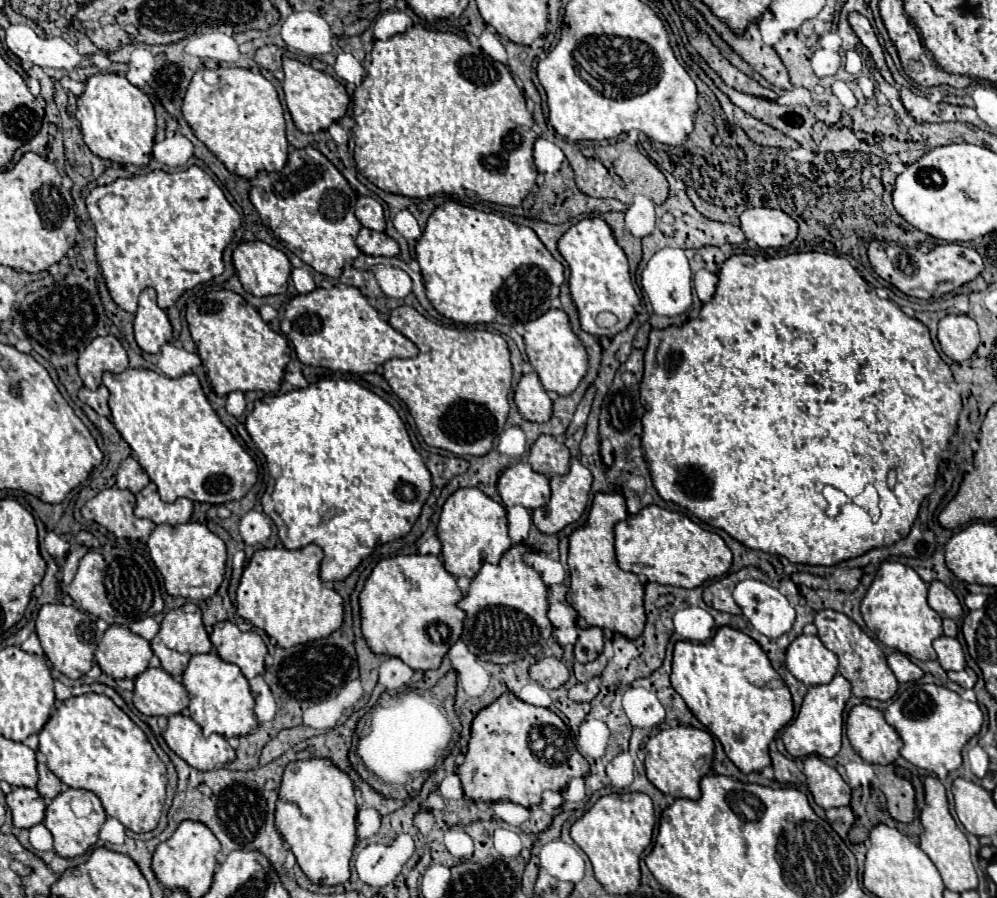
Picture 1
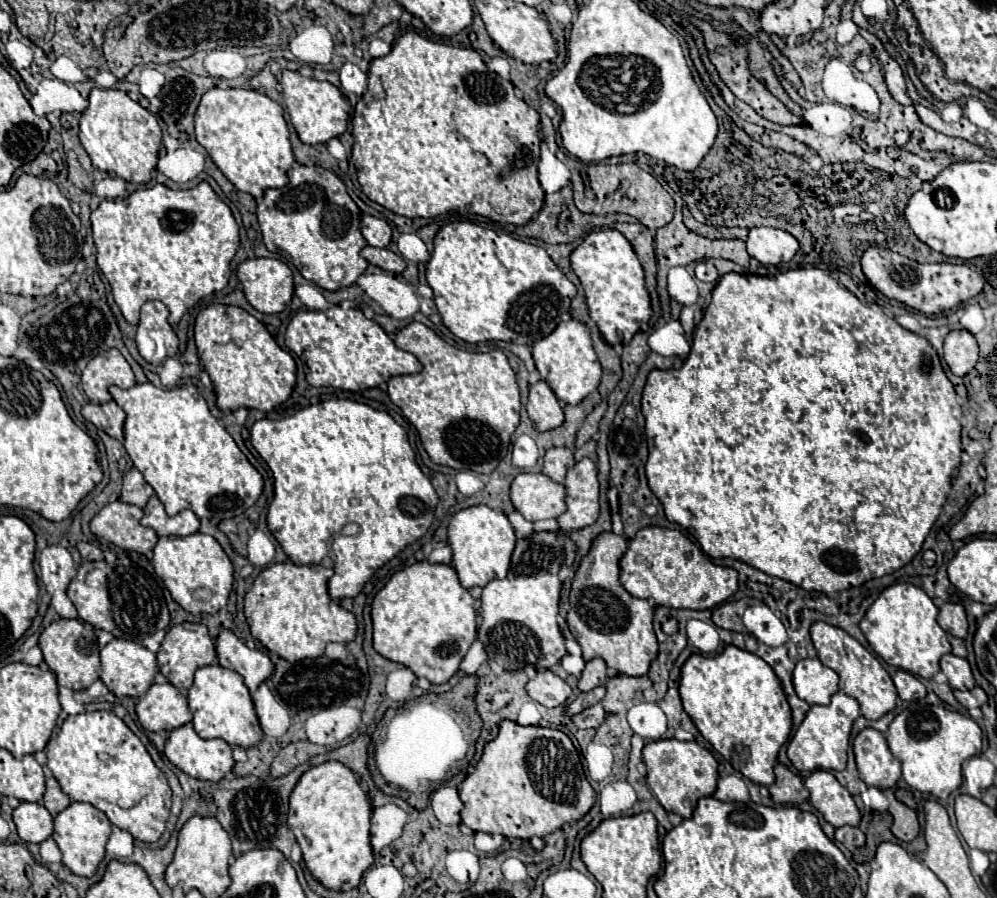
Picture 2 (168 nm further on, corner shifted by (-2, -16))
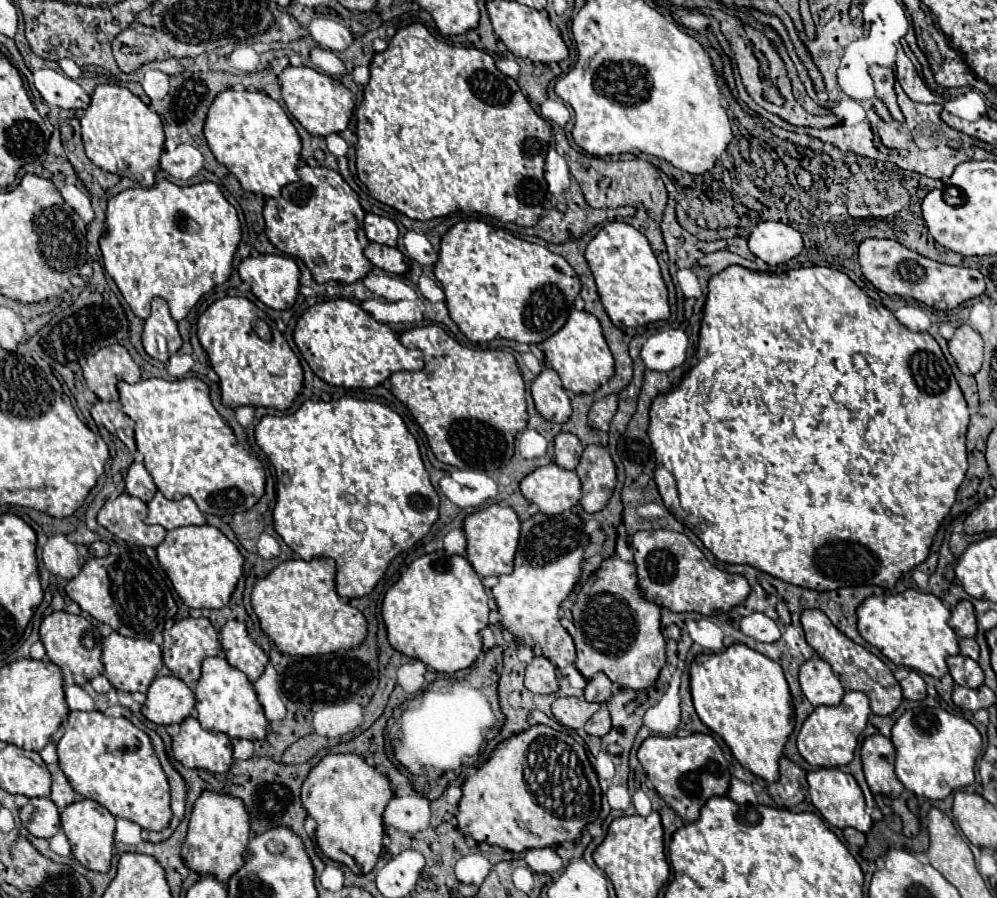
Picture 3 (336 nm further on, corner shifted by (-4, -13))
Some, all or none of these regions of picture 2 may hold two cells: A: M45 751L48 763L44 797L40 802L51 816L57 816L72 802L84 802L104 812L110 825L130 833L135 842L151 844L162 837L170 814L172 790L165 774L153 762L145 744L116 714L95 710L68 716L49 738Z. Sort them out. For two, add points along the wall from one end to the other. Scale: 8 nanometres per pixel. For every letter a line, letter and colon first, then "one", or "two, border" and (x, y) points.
A: two, border (46, 770), (53, 776), (59, 787), (72, 801)

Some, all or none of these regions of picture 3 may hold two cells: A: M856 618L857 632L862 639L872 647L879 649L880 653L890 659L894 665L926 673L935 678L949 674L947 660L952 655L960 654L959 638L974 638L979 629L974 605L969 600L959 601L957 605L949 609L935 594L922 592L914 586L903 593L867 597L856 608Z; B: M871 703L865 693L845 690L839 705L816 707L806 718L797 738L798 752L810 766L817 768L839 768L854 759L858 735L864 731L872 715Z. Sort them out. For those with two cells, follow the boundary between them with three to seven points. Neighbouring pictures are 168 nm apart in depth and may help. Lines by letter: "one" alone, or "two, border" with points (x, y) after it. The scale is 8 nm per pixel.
A: two, border (951, 608), (947, 624), (958, 638)
B: one

